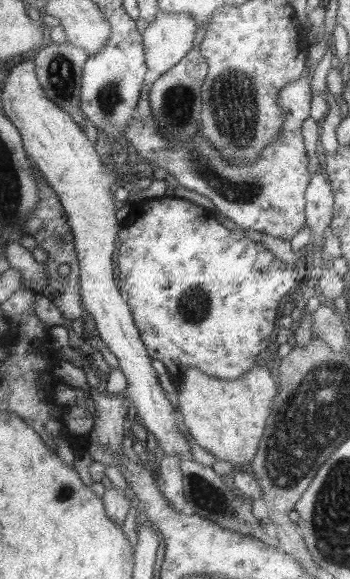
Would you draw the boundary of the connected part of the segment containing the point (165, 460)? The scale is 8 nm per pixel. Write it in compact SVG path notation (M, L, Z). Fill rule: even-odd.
M163 454L158 463L158 484L163 498L171 504L172 510L179 513L186 503L182 489L182 474L177 456Z

